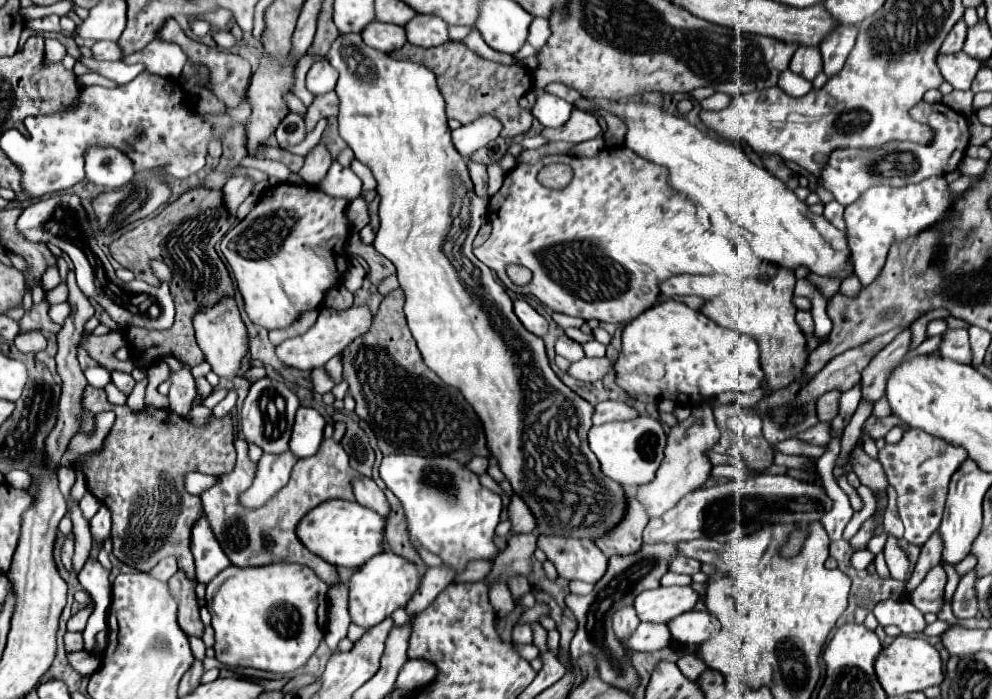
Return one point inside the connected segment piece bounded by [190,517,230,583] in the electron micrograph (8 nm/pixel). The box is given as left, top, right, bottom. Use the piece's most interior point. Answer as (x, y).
(210, 559)

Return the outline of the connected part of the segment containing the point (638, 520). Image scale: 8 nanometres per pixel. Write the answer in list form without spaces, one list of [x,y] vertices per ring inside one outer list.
[[[632,487],[626,489],[628,489],[628,511],[624,521],[610,535],[596,541],[596,545],[600,547],[602,553],[606,553],[606,557],[612,557],[614,553],[618,555],[636,553],[636,549],[642,547],[642,529],[646,525],[646,513],[638,505],[634,489]]]

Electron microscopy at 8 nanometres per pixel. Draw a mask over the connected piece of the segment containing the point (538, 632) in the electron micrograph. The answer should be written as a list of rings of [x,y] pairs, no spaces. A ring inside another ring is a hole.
[[[532,623],[532,629],[534,629],[534,645],[544,653],[548,651],[548,645],[546,645],[546,637],[548,637],[548,631],[540,625],[540,623]]]

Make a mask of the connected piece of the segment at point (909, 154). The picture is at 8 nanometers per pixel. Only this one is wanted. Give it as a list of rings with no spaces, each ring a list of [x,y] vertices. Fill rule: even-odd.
[[[926,101],[914,105],[910,115],[914,117],[914,121],[924,123],[934,131],[934,139],[930,145],[924,147],[912,141],[898,141],[898,143],[892,141],[888,145],[882,145],[880,149],[846,149],[846,151],[834,151],[830,155],[830,161],[822,173],[822,185],[836,197],[838,203],[850,205],[872,185],[920,183],[932,175],[946,175],[960,167],[970,141],[968,119],[952,111],[944,103],[932,105]]]

